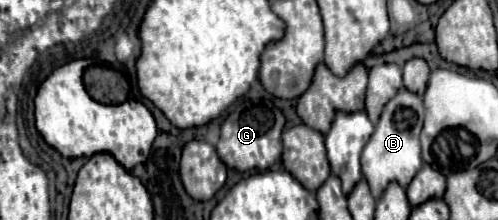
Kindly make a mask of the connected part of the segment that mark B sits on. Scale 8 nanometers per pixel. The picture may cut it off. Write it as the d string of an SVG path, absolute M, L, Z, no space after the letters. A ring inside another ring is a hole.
M401 87L399 93L385 105L381 119L361 153L361 171L375 199L383 195L391 181L397 181L401 187L407 187L407 183L411 183L411 179L421 169L423 165L419 141L421 127L423 127L423 99Z

